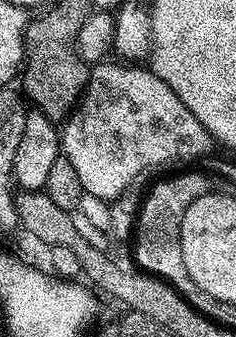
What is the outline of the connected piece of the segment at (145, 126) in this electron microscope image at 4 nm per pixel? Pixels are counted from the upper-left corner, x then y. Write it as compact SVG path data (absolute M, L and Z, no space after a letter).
M104 61L94 64L90 68L87 77L87 87L84 89L75 110L67 116L61 127L61 155L73 165L74 172L77 173L77 180L82 187L82 194L93 194L93 196L106 201L116 199L122 191L128 190L132 186L131 178L134 175L141 174L142 171L149 170L150 167L159 167L162 163L183 163L179 165L191 165L194 164L191 163L194 159L205 158L211 150L216 150L217 147L215 138L207 132L205 125L201 125L201 121L197 121L197 117L193 117L193 113L189 113L189 109L185 109L181 97L177 97L177 93L173 93L173 89L169 89L169 85L165 85L165 81L161 81L161 77L157 77L154 70L146 69L147 71L142 71L139 65L123 66L118 62L115 63Z

